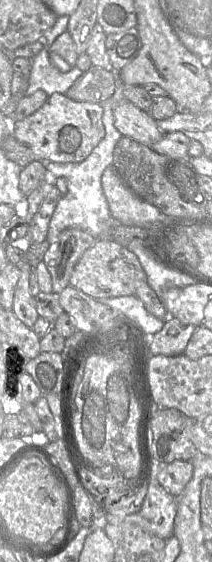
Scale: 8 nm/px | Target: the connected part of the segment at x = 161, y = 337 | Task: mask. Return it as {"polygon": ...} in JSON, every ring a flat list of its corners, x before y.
{"polygon":[[170,318,163,328,152,337,150,355,177,356,184,354,186,346,196,327,183,324,177,318]]}

